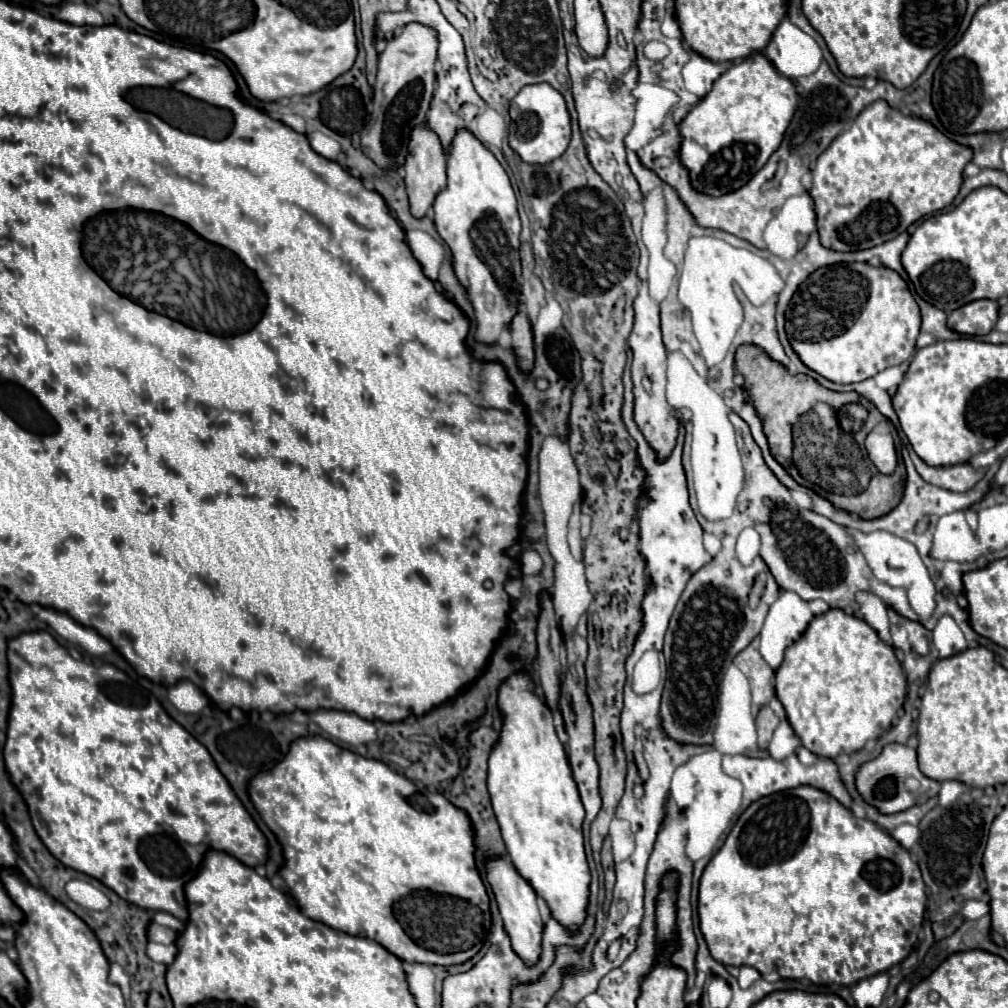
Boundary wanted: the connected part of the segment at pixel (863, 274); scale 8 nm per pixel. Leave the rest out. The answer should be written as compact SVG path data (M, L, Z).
M866 262L818 268L800 284L786 310L786 334L800 360L814 372L838 384L862 382L888 366L910 360L916 352L920 322L920 308L906 280L886 266L870 266Z

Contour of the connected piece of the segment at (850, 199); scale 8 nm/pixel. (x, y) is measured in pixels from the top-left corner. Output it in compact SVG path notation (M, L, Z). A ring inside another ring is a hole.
M876 100L866 106L852 126L834 138L830 148L822 152L812 168L810 194L816 202L820 242L838 252L866 250L902 234L912 222L926 214L944 210L952 204L962 186L964 166L972 160L972 148L962 146L944 136L934 124L918 116L904 116L888 106L886 100Z

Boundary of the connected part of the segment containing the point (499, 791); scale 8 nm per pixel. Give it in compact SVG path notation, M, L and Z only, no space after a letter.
M518 672L510 676L498 692L498 706L504 714L504 726L500 732L500 740L494 746L488 760L488 790L494 806L494 814L498 818L502 838L506 842L508 856L518 870L518 874L534 888L534 892L546 902L550 916L560 922L570 932L578 932L578 928L586 920L586 906L590 898L590 868L584 854L582 842L582 820L584 808L578 796L578 788L572 778L572 770L568 766L568 758L564 754L562 742L558 740L554 718L546 702L536 692L536 682L526 672Z

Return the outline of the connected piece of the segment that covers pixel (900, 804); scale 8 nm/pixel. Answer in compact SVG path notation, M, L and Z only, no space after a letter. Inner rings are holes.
M888 744L888 746L884 746L880 756L862 764L858 774L856 774L856 788L858 788L860 796L868 804L876 806L882 814L894 814L894 812L908 810L910 806L924 804L928 798L932 798L940 792L940 786L942 784L938 780L932 780L932 778L928 778L920 772L918 760L916 760L916 750L906 746L906 744ZM910 776L914 776L920 784L920 788L914 790L914 792L906 788L906 780Z

